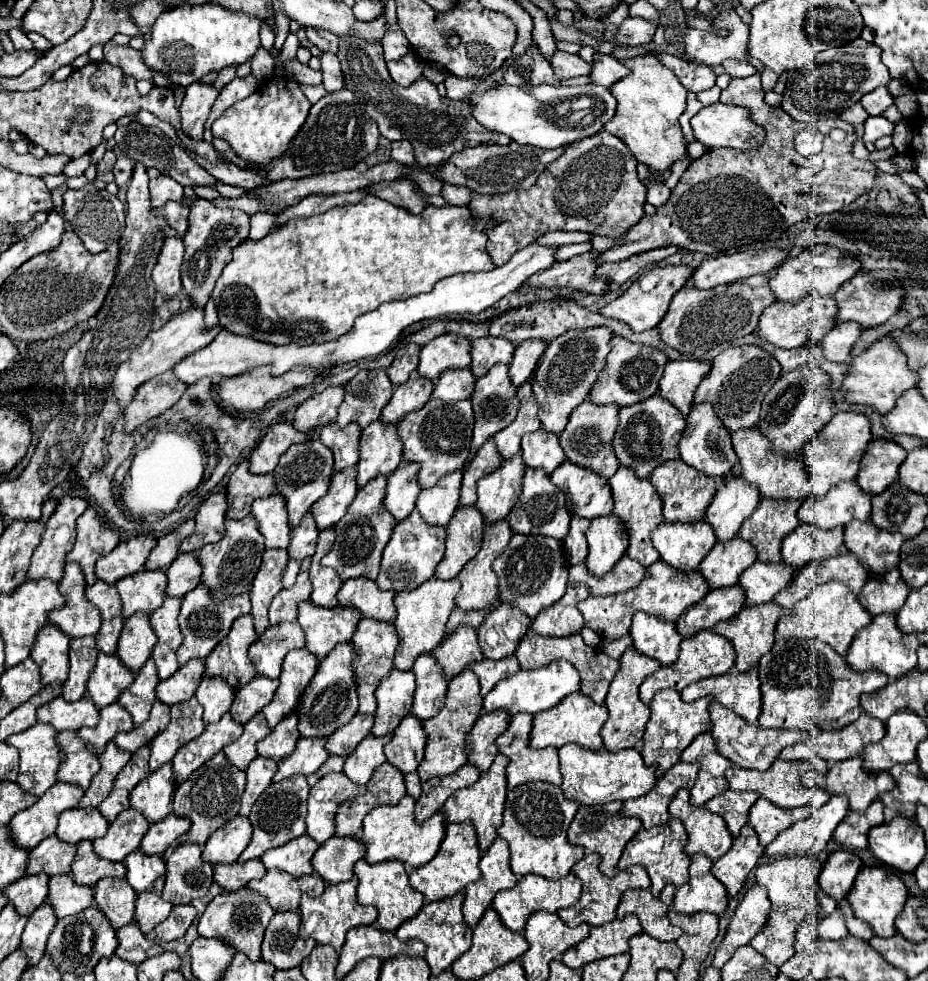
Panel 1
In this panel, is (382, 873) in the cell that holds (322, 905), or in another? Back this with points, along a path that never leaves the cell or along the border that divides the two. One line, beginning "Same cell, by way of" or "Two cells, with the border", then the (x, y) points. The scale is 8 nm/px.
Two cells, with the border (354, 877), (358, 878), (357, 900), (365, 906), (374, 906), (377, 909), (376, 925)

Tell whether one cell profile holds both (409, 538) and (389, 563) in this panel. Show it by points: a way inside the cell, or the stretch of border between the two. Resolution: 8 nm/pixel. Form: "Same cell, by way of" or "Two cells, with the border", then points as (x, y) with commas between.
Same cell, by way of (403, 533)

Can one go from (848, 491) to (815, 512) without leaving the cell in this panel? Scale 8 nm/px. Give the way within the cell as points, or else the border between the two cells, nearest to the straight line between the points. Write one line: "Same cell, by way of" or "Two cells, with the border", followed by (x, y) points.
Same cell, by way of (831, 500)

